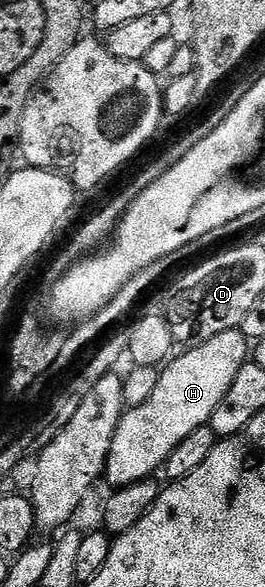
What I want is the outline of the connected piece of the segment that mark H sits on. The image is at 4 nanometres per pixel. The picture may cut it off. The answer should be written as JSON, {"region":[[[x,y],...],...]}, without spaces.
{"region":[[[230,329],[177,357],[162,366],[153,395],[145,403],[130,406],[120,419],[105,470],[105,481],[111,487],[148,480],[166,466],[173,447],[189,431],[197,431],[197,427],[210,422],[217,403],[225,399],[225,391],[229,391],[233,379],[237,379],[237,371],[248,360],[249,339],[239,329]]]}

